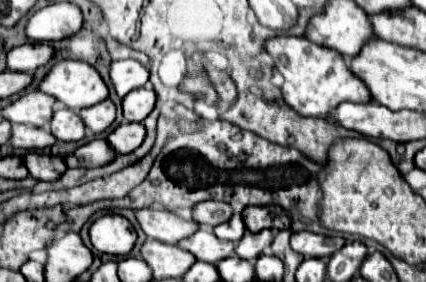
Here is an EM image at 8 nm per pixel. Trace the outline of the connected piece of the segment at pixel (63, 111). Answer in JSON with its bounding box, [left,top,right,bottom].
[52,108,86,142]

